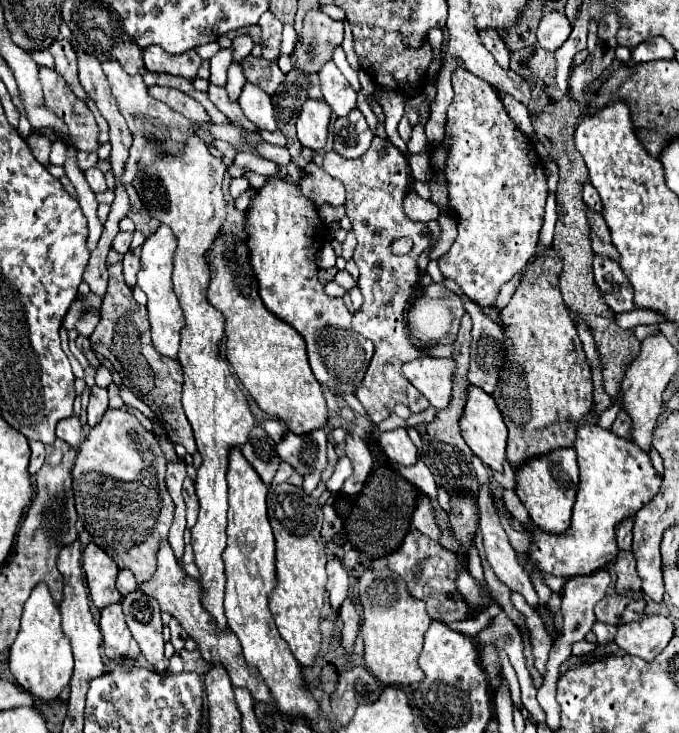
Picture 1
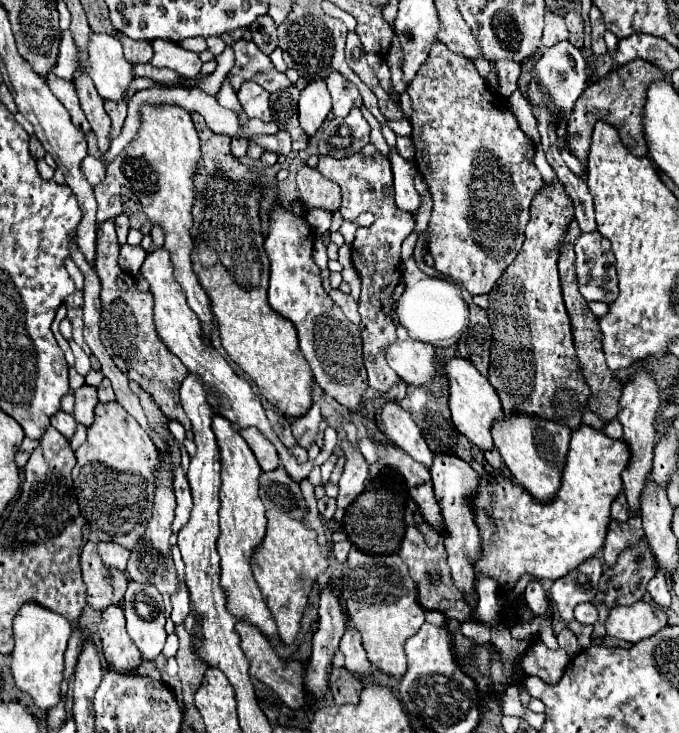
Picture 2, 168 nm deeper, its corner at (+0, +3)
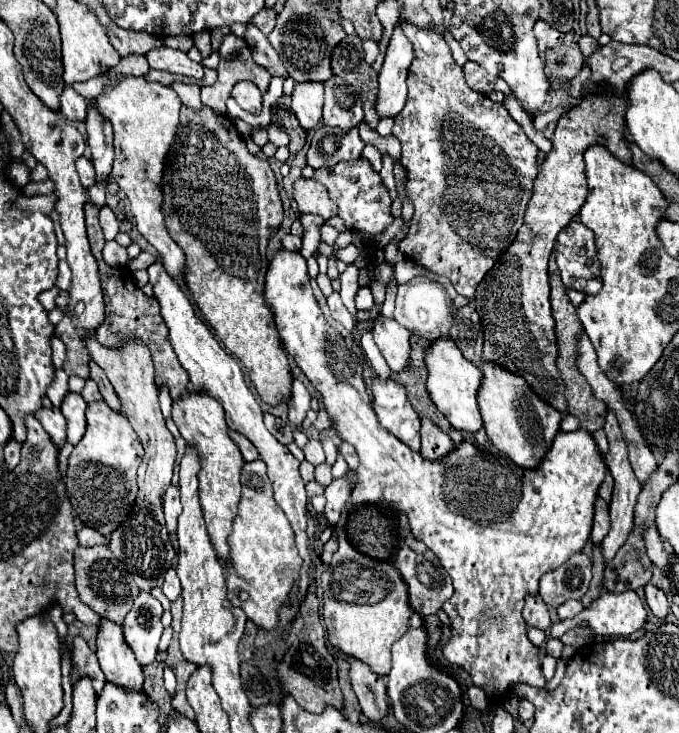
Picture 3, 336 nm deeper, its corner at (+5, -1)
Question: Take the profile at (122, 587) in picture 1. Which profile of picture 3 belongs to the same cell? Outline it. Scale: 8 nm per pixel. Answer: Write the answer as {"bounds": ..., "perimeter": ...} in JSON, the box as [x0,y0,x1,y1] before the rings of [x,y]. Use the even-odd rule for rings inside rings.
{"bounds":[77,528,107,546],"perimeter":[[[81,528],[77,532],[77,538],[79,538],[79,544],[81,546],[93,546],[93,544],[107,544],[107,538],[105,536],[99,536],[99,532],[91,530],[91,528]]]}

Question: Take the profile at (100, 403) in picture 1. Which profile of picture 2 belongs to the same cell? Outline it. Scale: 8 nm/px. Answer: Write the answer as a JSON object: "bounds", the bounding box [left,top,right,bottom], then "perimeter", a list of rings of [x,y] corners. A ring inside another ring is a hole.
{"bounds":[74,386,98,426],"perimeter":[[[82,386],[74,392],[74,418],[82,426],[90,426],[94,422],[94,406],[98,402],[96,398],[96,388],[92,386]]]}

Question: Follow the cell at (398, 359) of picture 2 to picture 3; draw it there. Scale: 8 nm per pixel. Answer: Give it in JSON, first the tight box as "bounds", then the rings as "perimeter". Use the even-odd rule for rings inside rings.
{"bounds":[371,316,411,372],"perimeter":[[[379,316],[373,322],[371,332],[373,332],[375,344],[379,346],[381,356],[387,360],[389,368],[393,372],[403,372],[403,368],[407,368],[407,364],[409,364],[411,334],[403,326],[399,326],[395,320],[387,320],[383,316]]]}

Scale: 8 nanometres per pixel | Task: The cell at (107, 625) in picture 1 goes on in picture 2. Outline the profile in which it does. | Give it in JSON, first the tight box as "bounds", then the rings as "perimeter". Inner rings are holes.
{"bounds":[98,606,142,674],"perimeter":[[[108,606],[102,612],[98,632],[102,640],[102,654],[110,666],[108,670],[134,674],[136,668],[142,664],[142,656],[126,632],[124,612],[120,606]]]}

